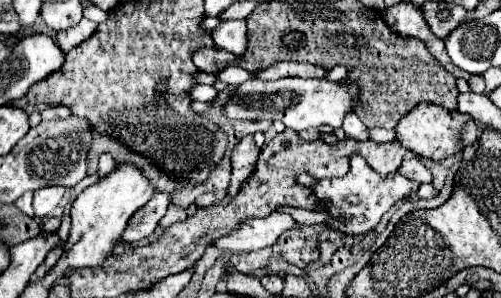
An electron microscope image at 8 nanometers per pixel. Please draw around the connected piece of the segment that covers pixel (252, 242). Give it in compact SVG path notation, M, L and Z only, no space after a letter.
M273 212L269 218L247 218L237 234L219 238L213 246L229 252L253 252L273 246L279 236L291 230L297 222L285 212Z

